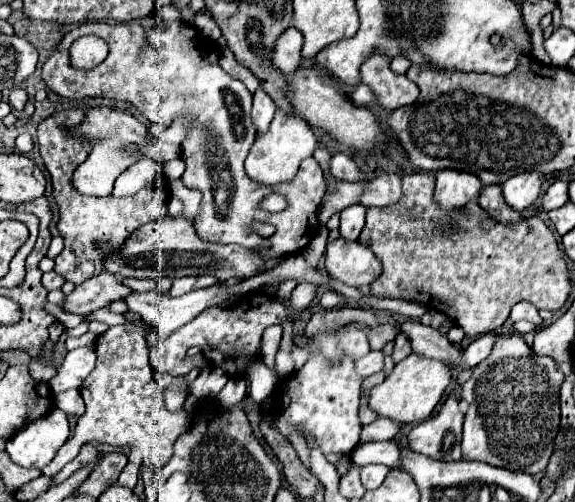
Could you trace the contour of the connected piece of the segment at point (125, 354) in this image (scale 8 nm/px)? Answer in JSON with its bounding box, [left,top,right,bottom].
[43,319,191,475]

